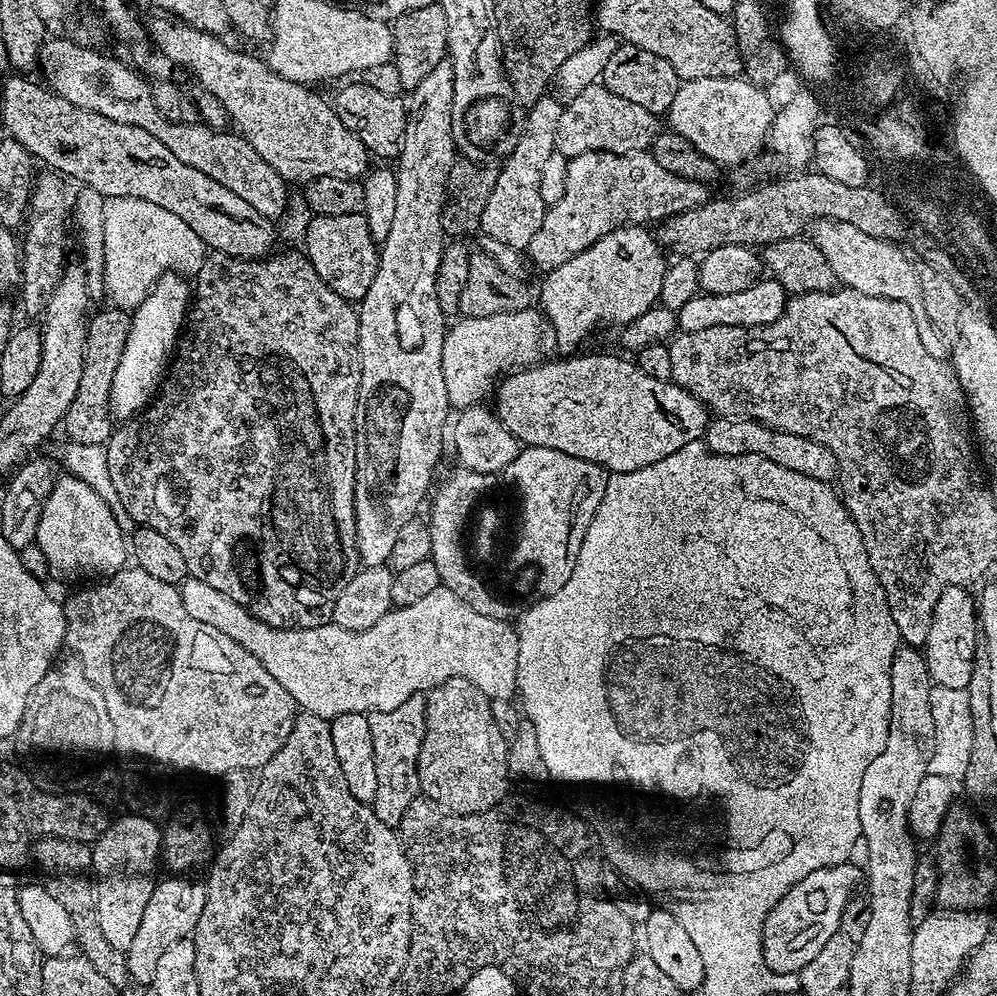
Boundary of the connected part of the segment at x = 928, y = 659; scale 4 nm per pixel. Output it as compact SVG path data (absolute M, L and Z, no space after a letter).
M950 586L942 590L934 606L926 642L922 646L924 663L933 685L967 689L978 660L978 604L967 587Z

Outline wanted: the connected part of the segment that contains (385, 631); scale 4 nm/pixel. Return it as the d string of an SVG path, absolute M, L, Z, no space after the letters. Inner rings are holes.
M196 576L185 579L180 590L178 600L188 616L202 618L202 624L205 620L208 620L208 624L212 622L211 630L225 640L240 644L254 658L258 658L258 662L266 666L266 670L292 696L293 701L299 707L301 704L305 713L314 716L331 718L351 712L367 714L373 710L394 710L394 706L402 706L406 698L427 693L443 680L455 676L469 680L485 697L496 702L503 701L506 698L503 696L508 696L511 692L513 695L517 691L518 638L515 627L511 623L470 610L442 586L426 594L426 598L414 602L414 606L392 608L378 622L374 622L374 626L360 632L340 628L331 622L319 624L317 628L272 628L269 624L262 623L247 608Z

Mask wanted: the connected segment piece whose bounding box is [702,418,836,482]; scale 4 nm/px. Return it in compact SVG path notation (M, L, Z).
M716 418L709 423L703 437L703 443L714 456L743 456L752 452L765 459L794 472L801 472L815 480L831 481L836 474L836 461L826 446L816 444L812 440L802 438L798 434L778 432L767 424L753 422L747 418Z

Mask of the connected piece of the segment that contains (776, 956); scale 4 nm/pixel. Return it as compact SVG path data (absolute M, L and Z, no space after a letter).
M848 862L835 864L833 868L823 868L814 870L814 874L806 874L806 878L802 878L802 882L798 882L790 890L786 890L784 897L772 907L764 923L763 938L764 965L770 971L781 974L799 973L800 968L806 966L806 962L810 962L810 958L814 958L818 954L818 950L822 950L822 946L826 946L826 942L830 942L832 936L837 935L842 910L853 895L852 888L848 885L848 875L852 872L850 865L851 863Z

